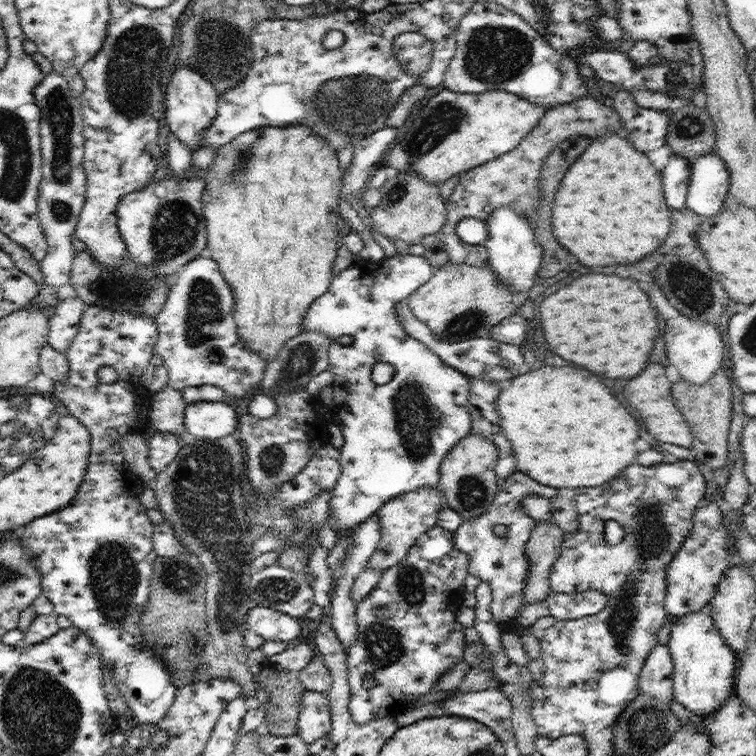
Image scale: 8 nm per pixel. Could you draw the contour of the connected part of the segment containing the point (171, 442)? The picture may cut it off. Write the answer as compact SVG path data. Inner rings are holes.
M168 431L152 433L152 438L148 439L148 461L152 468L156 469L156 474L162 472L174 460L183 443L178 435Z

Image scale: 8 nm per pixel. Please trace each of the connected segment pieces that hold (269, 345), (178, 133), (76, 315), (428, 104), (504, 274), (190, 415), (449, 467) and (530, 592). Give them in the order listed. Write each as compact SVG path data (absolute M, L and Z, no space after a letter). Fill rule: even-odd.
M264 126L248 132L239 134L217 150L214 162L201 174L204 180L204 194L202 197L202 210L206 221L207 248L210 256L217 263L220 273L227 284L230 284L234 298L236 298L236 318L237 332L240 334L244 344L260 354L266 363L269 364L278 358L278 352L284 348L291 338L298 336L305 328L305 321L308 310L312 302L319 296L324 295L330 287L333 278L333 267L339 248L338 240L338 217L339 214L339 195L342 190L342 171L339 167L338 154L330 150L328 142L312 134L312 130L307 126L292 126L292 128L278 126Z
M184 64L178 66L173 72L171 79L164 89L164 100L162 109L166 122L170 127L172 135L176 136L188 150L195 151L202 146L204 134L208 132L210 124L216 118L217 102L219 95L212 82L204 78L204 74L196 72L192 66Z
M79 297L64 298L48 310L48 344L65 353L80 331L81 319L87 304Z
M442 82L428 88L404 126L398 128L385 164L398 171L416 171L428 183L441 185L456 174L514 150L549 109L504 90L459 93L446 89Z
M502 205L490 213L487 220L488 238L484 245L488 249L490 268L497 273L501 284L508 286L513 292L524 292L534 286L534 274L542 262L542 246L536 242L535 232L524 215L520 215L514 207Z
M192 402L184 411L184 426L194 440L220 439L236 435L238 419L235 407L229 402Z
M469 433L452 447L441 463L437 487L445 493L445 502L460 514L462 520L472 520L483 515L494 500L499 488L495 471L497 460L498 449L488 437L480 433Z
M538 522L535 528L532 528L530 538L525 544L525 553L530 561L528 568L528 578L526 578L526 586L524 586L524 604L522 609L526 608L529 603L545 600L551 593L549 574L552 570L552 565L558 559L562 550L565 533L553 522Z

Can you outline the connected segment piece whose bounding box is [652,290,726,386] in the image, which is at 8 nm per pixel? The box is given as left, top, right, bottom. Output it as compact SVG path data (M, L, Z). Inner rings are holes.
M654 290L654 302L656 302L656 310L662 314L662 318L666 320L666 332L664 332L664 340L666 340L666 352L670 362L674 364L679 372L680 377L689 384L701 386L706 384L708 379L714 376L718 371L724 358L722 334L710 322L704 320L692 320L684 314L680 314L660 290Z

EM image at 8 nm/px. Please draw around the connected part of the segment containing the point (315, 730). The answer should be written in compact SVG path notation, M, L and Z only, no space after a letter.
M305 690L303 694L302 710L299 712L297 724L297 736L310 745L320 738L327 737L331 731L332 713L329 705L330 699L327 693Z

